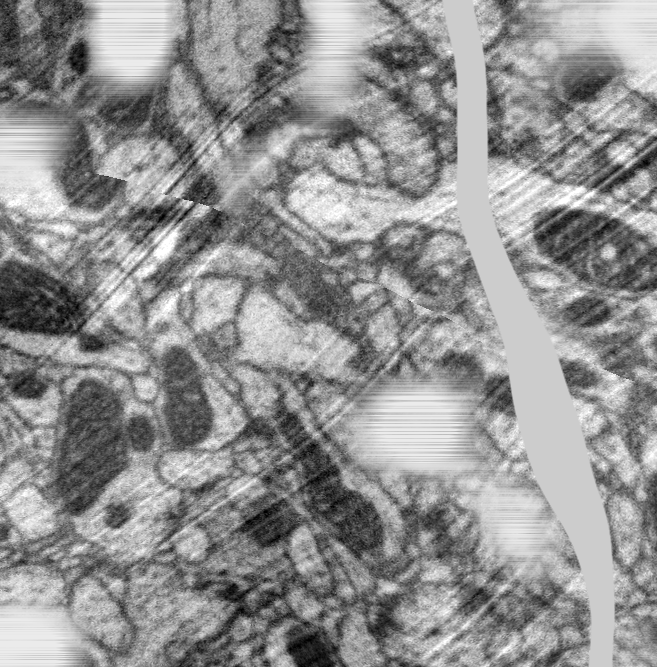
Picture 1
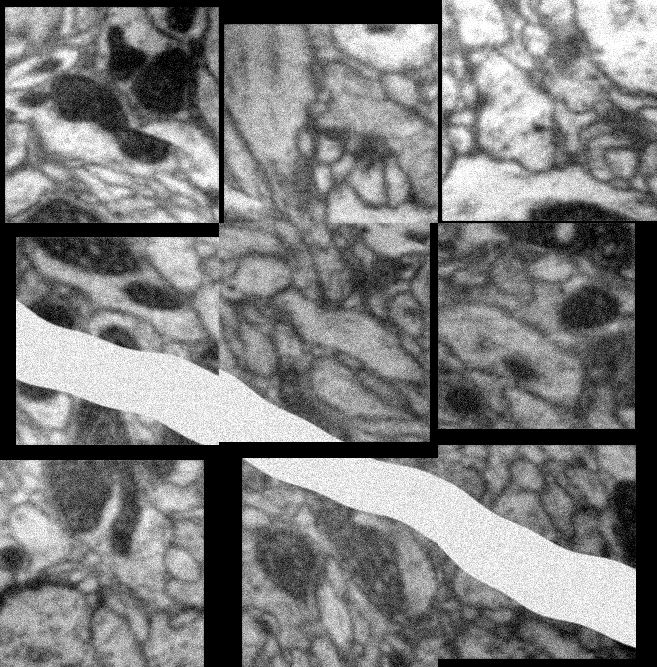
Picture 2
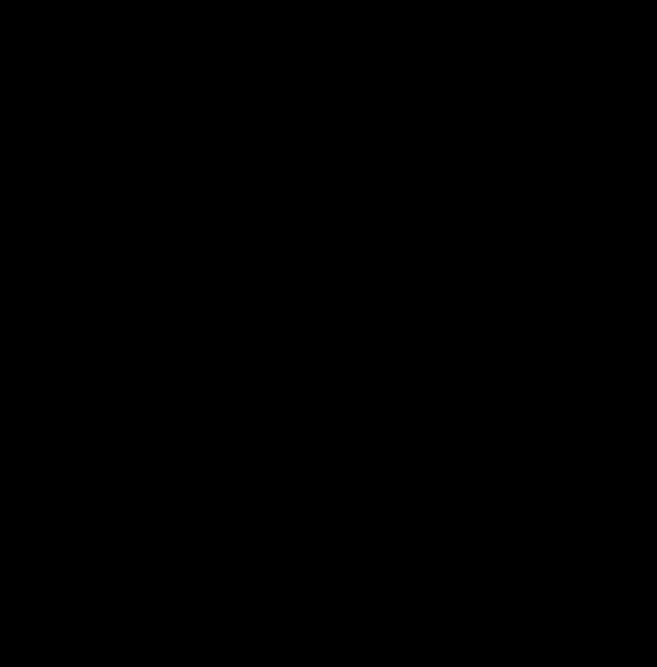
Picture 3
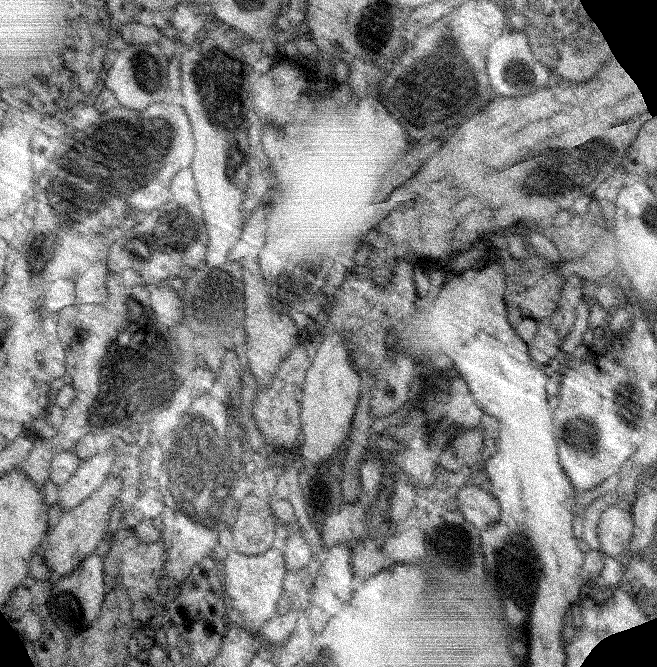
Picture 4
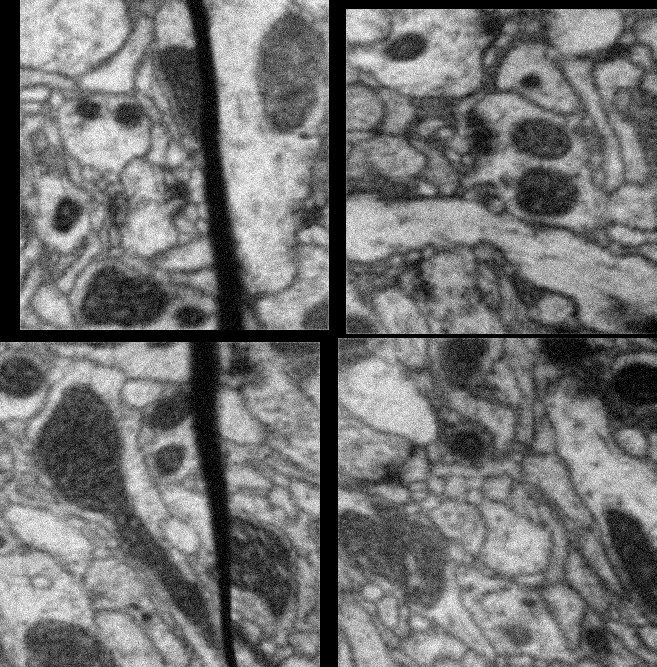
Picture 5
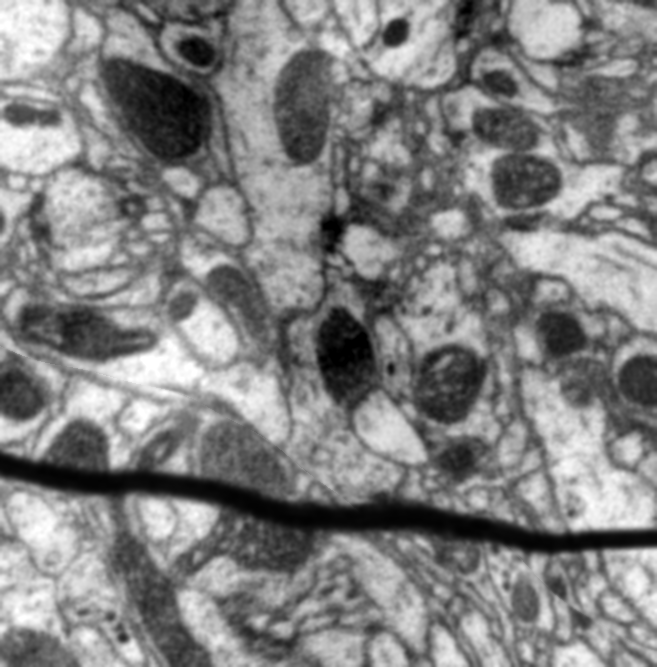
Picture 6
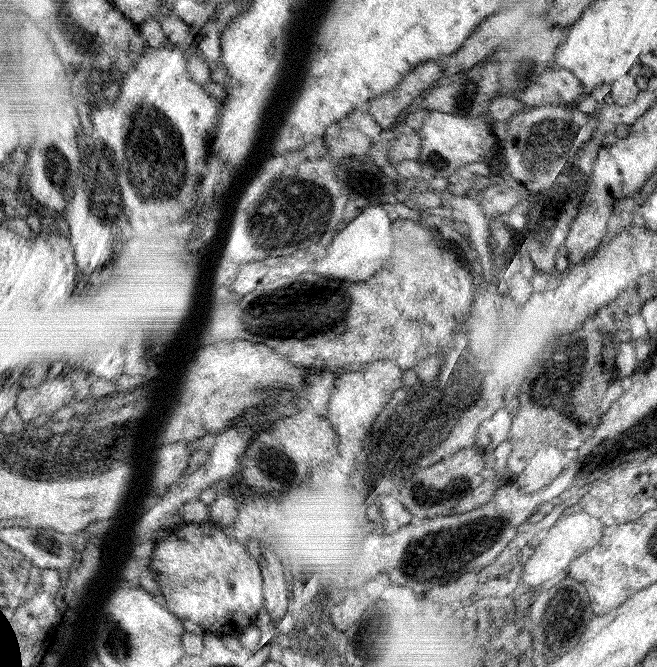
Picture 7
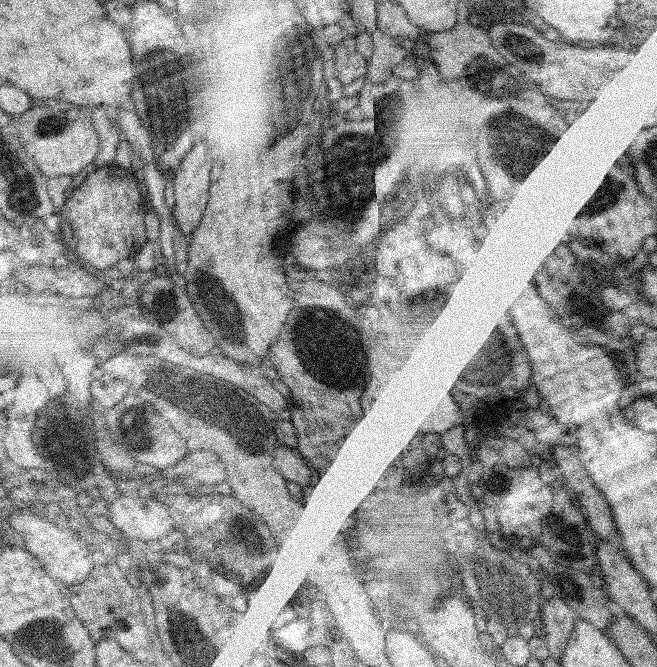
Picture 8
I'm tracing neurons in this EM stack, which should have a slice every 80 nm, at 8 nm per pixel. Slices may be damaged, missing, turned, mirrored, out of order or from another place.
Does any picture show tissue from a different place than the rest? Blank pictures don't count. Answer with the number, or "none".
none

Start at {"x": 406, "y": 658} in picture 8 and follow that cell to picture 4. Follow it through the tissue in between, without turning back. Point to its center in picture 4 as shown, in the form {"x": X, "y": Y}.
{"x": 75, "y": 604}

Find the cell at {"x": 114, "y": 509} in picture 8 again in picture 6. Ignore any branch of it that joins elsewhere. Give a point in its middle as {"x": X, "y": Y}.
{"x": 161, "y": 524}

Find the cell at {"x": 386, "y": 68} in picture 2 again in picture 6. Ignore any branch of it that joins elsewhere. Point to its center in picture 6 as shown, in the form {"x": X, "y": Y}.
{"x": 416, "y": 37}

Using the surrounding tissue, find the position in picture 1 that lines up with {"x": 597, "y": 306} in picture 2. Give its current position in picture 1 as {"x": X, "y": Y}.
{"x": 595, "y": 310}

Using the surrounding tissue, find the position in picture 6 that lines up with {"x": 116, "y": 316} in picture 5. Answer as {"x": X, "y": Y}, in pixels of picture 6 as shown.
{"x": 51, "y": 339}

